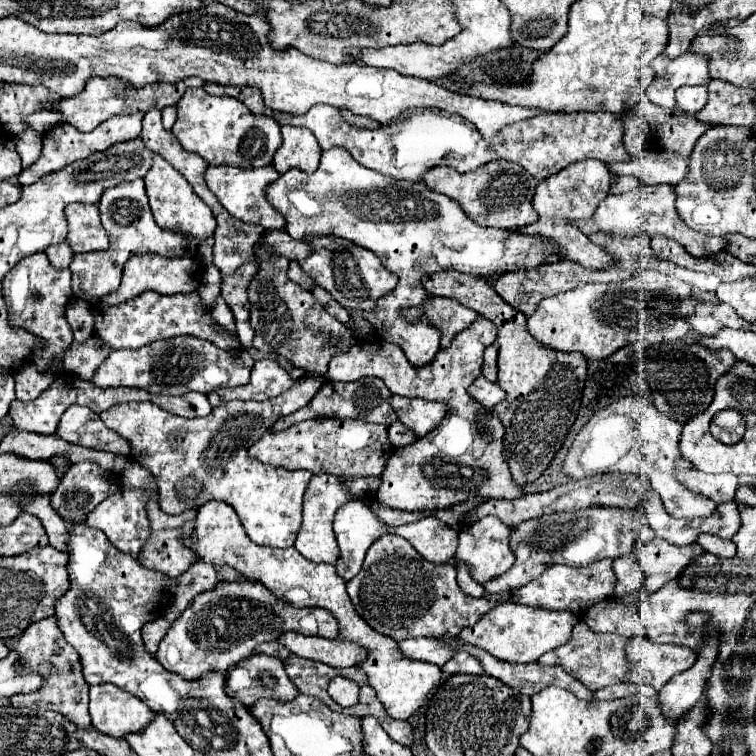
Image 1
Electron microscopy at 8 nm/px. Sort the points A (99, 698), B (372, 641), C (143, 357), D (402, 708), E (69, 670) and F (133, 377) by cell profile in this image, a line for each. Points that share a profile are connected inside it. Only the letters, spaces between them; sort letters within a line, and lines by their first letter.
A
B D
C F
E

